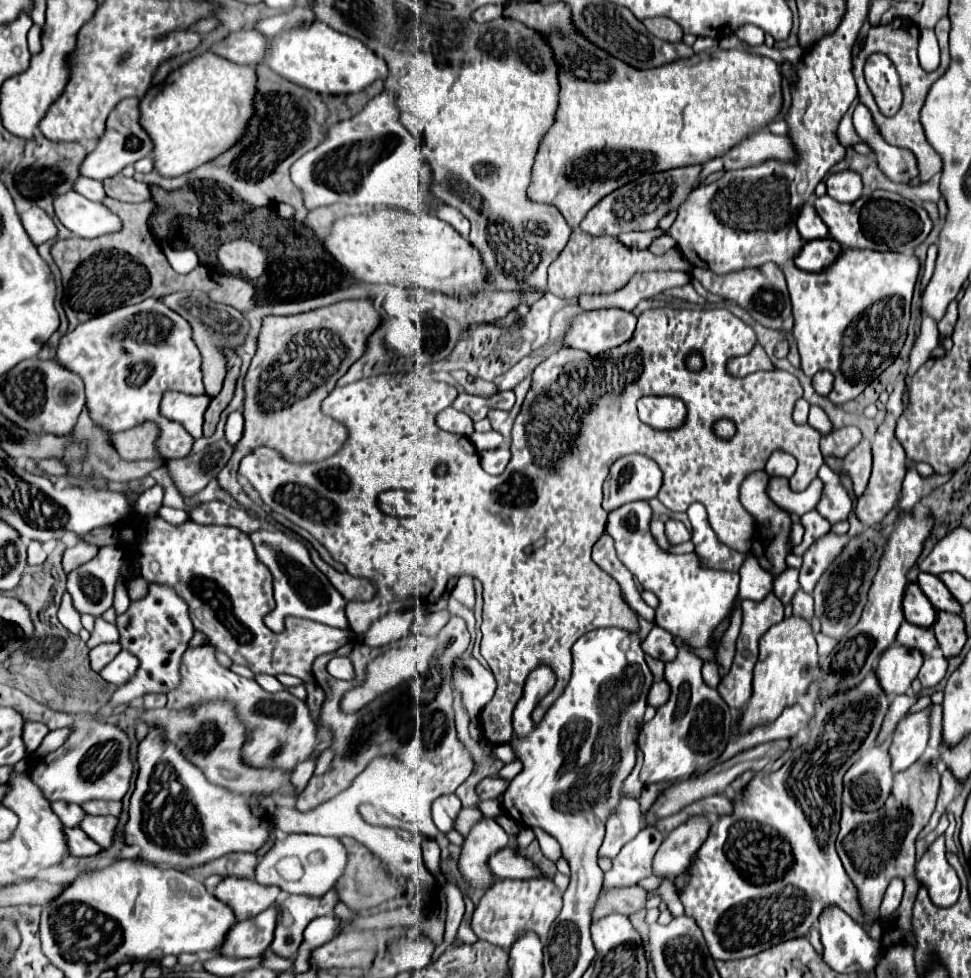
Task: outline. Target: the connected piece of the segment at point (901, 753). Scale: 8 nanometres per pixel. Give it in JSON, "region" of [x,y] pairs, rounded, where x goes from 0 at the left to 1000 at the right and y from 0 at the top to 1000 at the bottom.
{"region":[[[957,723],[944,729],[936,729],[926,737],[916,762],[920,790],[932,788],[953,770],[957,760],[957,747],[959,747],[955,727]]]}

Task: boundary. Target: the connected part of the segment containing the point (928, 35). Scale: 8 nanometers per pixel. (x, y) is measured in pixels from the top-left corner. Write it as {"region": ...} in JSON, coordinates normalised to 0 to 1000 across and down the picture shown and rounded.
{"region":[[[961,30],[949,31],[944,52],[946,64],[953,73],[963,73],[967,69],[967,46]]]}

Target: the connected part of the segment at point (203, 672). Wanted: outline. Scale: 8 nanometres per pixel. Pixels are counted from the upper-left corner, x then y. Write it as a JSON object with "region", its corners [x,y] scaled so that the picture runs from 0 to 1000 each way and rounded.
{"region":[[[217,660],[193,664],[191,672],[186,672],[186,698],[172,709],[172,723],[191,725],[215,715],[236,715],[244,721],[244,729],[254,743],[254,758],[250,762],[252,780],[273,786],[302,786],[320,770],[320,766],[314,766],[314,758],[322,758],[322,739],[314,739],[314,719],[310,715],[298,707],[275,709],[261,694],[250,694],[228,682],[221,674],[221,662]]]}

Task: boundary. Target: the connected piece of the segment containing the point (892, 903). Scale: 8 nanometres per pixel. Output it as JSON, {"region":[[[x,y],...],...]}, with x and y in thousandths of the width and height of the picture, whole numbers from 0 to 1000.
{"region":[[[920,899],[920,903],[916,903],[913,911],[911,911],[911,919],[907,921],[907,927],[905,927],[905,940],[913,940],[918,934],[924,931],[926,923],[928,923],[928,917],[930,917],[930,899]]]}

